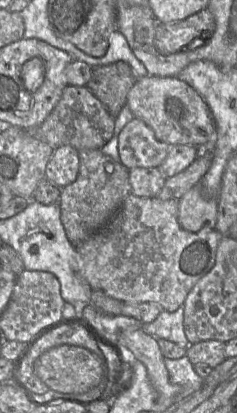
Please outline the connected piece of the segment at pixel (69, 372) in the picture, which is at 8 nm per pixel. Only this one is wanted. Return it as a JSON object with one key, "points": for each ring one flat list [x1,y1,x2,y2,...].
{"points":[[71,344,59,345,43,353,35,361,34,371,49,389,66,394,88,392,103,379,103,369,98,356,86,348]]}

